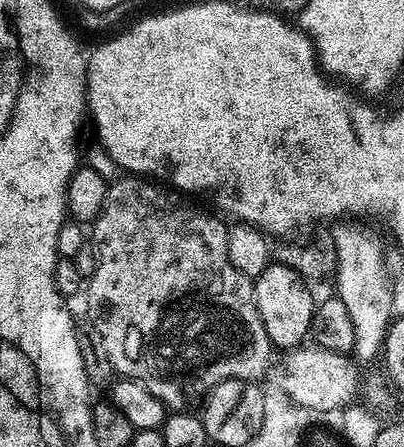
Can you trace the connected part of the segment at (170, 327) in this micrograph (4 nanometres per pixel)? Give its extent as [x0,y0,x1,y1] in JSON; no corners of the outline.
[84,176,272,412]

